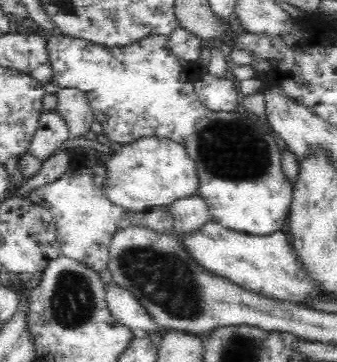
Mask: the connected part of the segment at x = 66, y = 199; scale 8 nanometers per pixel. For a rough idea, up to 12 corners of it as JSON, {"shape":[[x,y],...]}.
{"shape":[[89,167],[28,196],[55,219],[61,256],[100,273],[118,231],[175,233],[167,208],[124,210]]}

